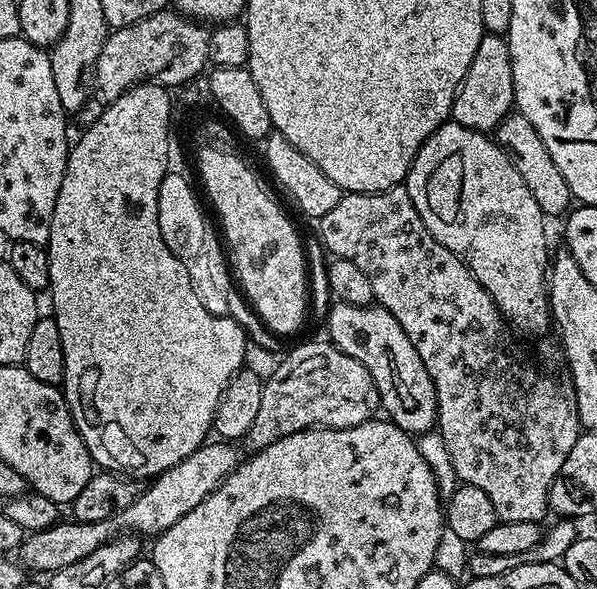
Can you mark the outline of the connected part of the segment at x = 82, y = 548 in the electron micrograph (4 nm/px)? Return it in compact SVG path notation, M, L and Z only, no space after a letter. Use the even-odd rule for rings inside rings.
M209 440L204 446L200 446L187 460L179 460L167 472L157 475L148 483L149 486L138 493L137 499L127 508L123 508L118 514L112 514L107 520L98 522L78 522L76 520L58 521L57 525L30 533L19 547L20 561L24 563L30 571L45 570L52 572L67 568L67 564L75 564L79 560L86 558L95 548L113 541L114 538L132 532L137 536L156 536L167 532L175 520L187 516L191 508L207 500L219 486L219 484L230 474L239 461L236 445L230 444L225 440Z

